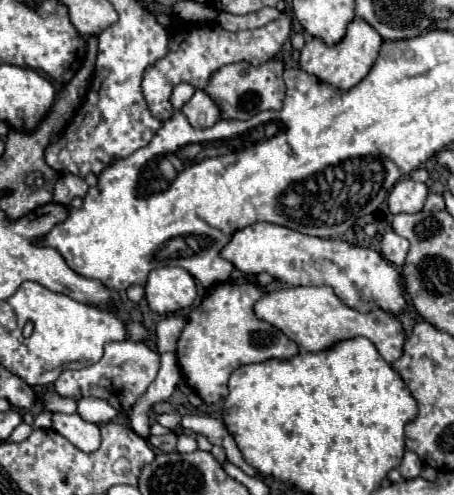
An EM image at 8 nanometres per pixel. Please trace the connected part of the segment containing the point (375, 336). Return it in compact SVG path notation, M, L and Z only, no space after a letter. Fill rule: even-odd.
M298 286L298 288L282 288L282 290L272 290L266 292L256 304L254 304L254 314L272 324L274 328L282 330L290 340L294 340L300 348L306 352L320 352L330 348L334 342L352 338L352 336L364 336L382 354L386 362L394 362L402 356L402 346L404 346L404 330L402 324L392 316L382 310L372 310L370 314L360 314L348 306L344 306L334 290L330 286Z

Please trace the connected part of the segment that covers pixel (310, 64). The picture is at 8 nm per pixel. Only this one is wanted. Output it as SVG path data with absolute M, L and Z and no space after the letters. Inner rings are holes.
M354 18L346 28L344 38L334 46L324 44L320 38L308 40L304 50L300 52L300 68L304 72L310 72L316 78L340 88L340 90L350 90L362 78L366 78L366 74L372 70L372 66L374 66L374 62L378 58L378 50L382 46L382 42L384 42L384 38L366 20Z

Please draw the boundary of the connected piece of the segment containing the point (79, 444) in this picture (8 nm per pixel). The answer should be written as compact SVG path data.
M52 414L52 430L62 434L82 452L94 452L100 446L100 428L98 424L82 420L78 414Z

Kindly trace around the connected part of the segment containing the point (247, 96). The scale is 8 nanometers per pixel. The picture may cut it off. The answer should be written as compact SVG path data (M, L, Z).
M272 58L262 66L252 66L248 62L226 64L210 76L206 94L218 106L220 120L250 120L258 112L282 108L286 96L286 84L282 74L284 74L284 62L278 58Z

